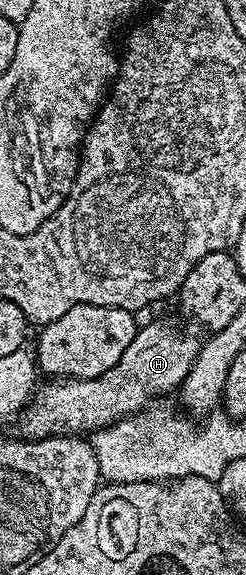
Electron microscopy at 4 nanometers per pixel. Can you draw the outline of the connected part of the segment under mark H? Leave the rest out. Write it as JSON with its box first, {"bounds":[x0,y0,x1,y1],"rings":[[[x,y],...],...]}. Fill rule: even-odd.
{"bounds":[21,322,200,441],"rings":[[[151,322],[139,327],[137,334],[128,345],[128,350],[120,354],[120,362],[112,366],[104,374],[96,378],[84,378],[83,380],[59,379],[57,382],[46,382],[46,384],[35,391],[31,401],[21,413],[21,434],[27,441],[49,440],[51,438],[66,438],[71,434],[93,434],[100,428],[107,428],[109,424],[115,424],[117,420],[124,420],[127,416],[141,413],[143,409],[153,402],[157,396],[165,392],[177,389],[186,381],[186,375],[192,370],[192,366],[198,357],[200,340],[194,336],[182,336],[178,328],[170,324],[157,324]]]}

